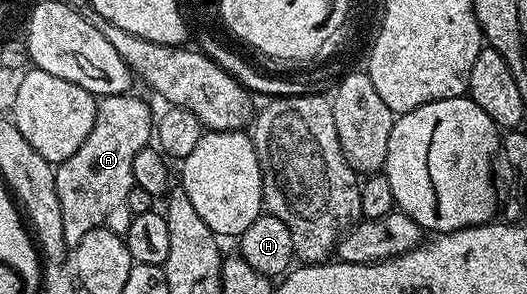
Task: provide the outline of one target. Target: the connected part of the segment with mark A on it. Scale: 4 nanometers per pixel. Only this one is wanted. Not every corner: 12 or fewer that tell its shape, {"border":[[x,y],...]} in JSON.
{"border":[[97,102],[91,135],[55,169],[63,239],[125,234],[135,155],[155,113]]}

